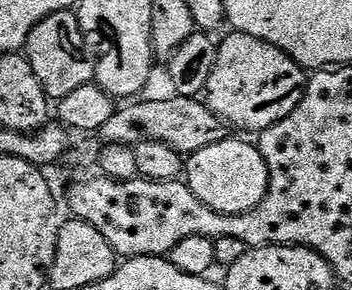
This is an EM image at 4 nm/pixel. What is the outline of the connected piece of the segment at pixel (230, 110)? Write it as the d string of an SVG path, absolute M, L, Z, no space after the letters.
M230 32L226 39L218 42L216 64L212 68L212 76L208 76L208 84L204 91L204 101L211 114L231 127L239 126L242 130L261 132L272 124L284 120L300 104L306 91L307 71L298 66L280 48L268 44L264 40L256 40L247 34Z

